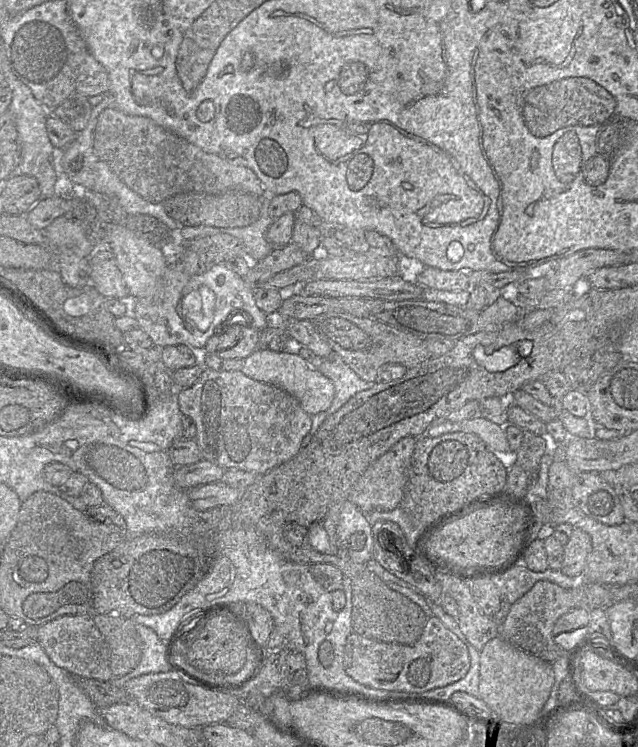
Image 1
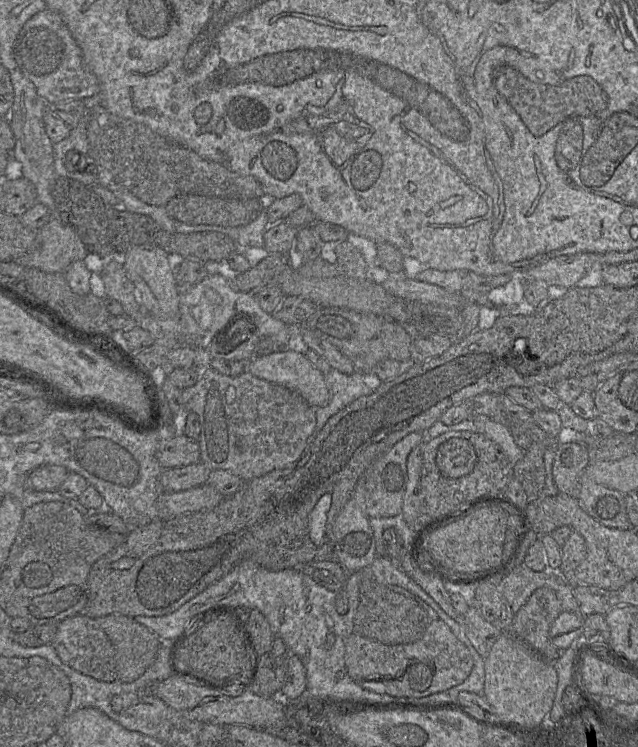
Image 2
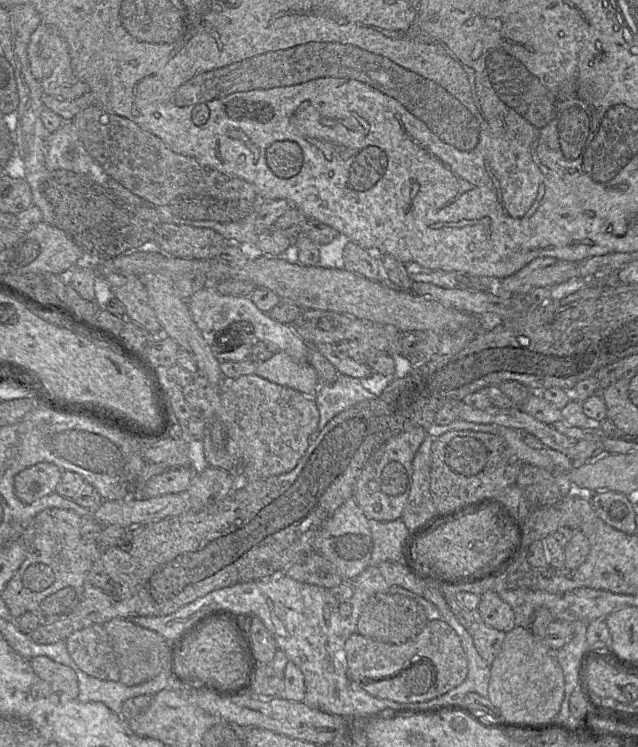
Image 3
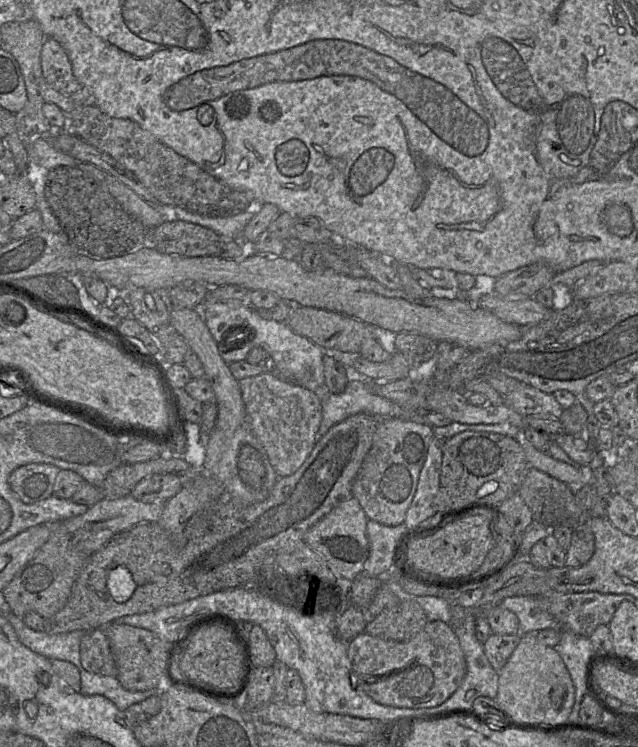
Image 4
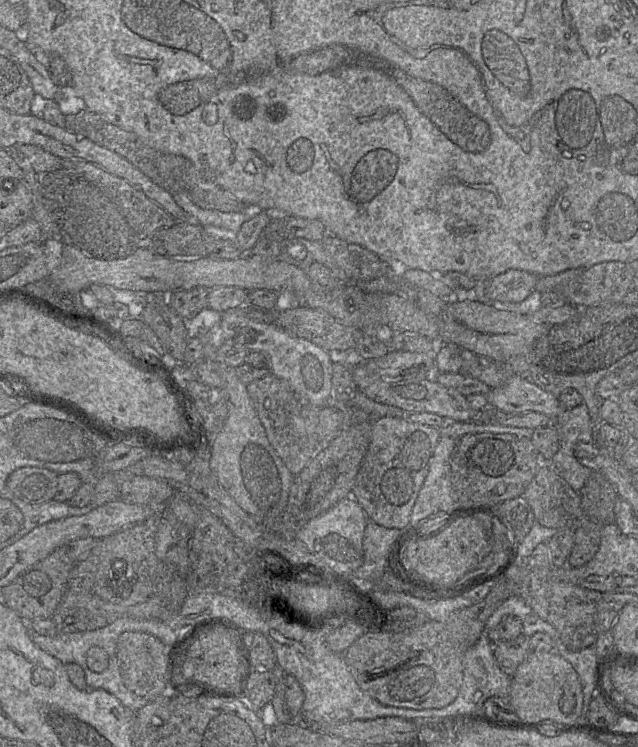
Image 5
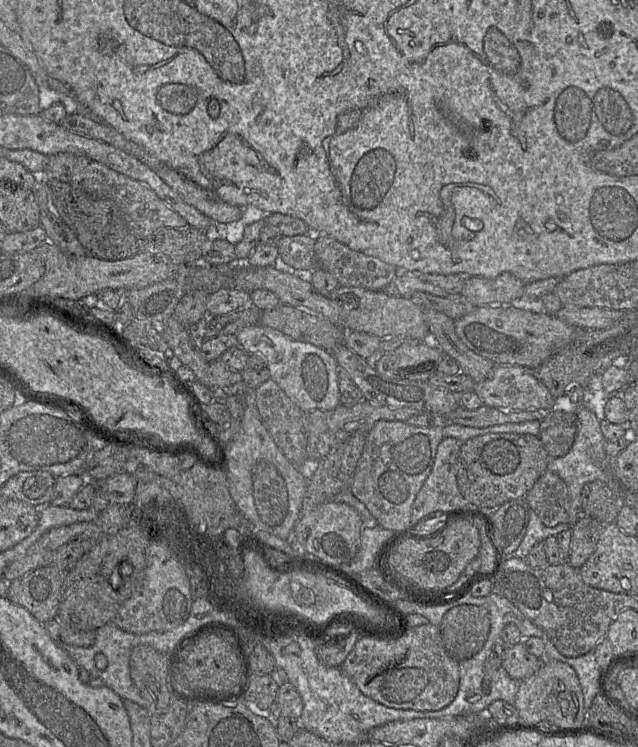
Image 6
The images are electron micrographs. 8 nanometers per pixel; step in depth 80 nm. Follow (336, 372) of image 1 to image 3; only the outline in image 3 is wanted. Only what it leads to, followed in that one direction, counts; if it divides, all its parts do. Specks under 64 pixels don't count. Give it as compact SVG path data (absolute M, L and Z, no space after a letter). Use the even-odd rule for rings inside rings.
M339 374L334 383L321 384L315 396L319 422L309 437L309 443L317 438L334 416L359 402L375 398L377 396L367 390L359 378Z

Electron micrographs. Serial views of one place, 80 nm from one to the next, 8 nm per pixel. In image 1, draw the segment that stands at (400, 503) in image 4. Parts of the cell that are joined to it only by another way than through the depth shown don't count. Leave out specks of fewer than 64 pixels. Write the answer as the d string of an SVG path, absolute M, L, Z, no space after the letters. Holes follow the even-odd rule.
M404 437L374 461L354 484L348 499L365 514L373 511L390 511L399 507L406 484L407 466L416 441L416 437Z

